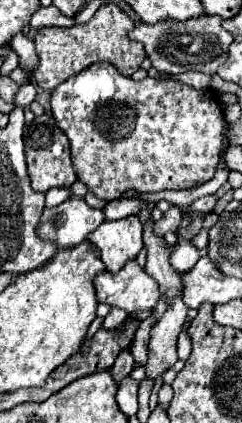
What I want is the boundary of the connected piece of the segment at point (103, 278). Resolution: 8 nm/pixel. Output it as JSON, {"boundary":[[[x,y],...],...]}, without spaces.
{"boundary":[[[135,260],[127,262],[119,272],[99,272],[95,278],[97,300],[111,308],[121,308],[129,316],[151,312],[159,302],[159,284],[137,266]]]}

